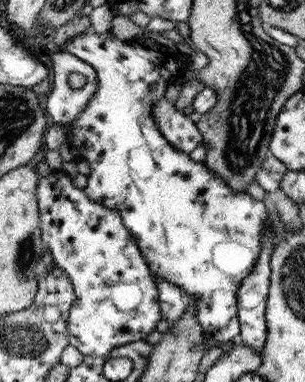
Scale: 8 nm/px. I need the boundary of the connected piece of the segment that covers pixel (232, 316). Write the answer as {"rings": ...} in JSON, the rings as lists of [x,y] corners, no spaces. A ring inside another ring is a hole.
{"rings":[[[89,29],[87,32],[71,36],[62,44],[62,51],[76,55],[79,59],[93,64],[99,79],[99,89],[85,111],[83,111],[83,114],[79,115],[77,121],[73,121],[72,125],[66,126],[68,130],[67,141],[75,148],[77,156],[84,158],[89,163],[91,169],[91,174],[87,176],[87,186],[84,191],[87,191],[86,194],[90,199],[95,199],[95,203],[103,203],[103,207],[121,213],[122,220],[125,221],[125,226],[133,233],[133,238],[141,248],[142,254],[150,266],[150,271],[157,279],[165,279],[169,283],[177,285],[181,291],[185,292],[194,301],[197,308],[196,316],[202,324],[206,337],[211,337],[220,343],[236,341],[241,336],[241,320],[238,318],[238,289],[247,276],[254,271],[259,254],[262,253],[262,232],[264,231],[264,223],[268,219],[265,205],[261,200],[255,200],[249,193],[231,189],[227,181],[223,180],[223,177],[217,176],[215,172],[207,168],[207,165],[191,161],[189,154],[173,149],[166,137],[162,135],[162,130],[154,118],[153,110],[154,103],[164,97],[165,90],[169,85],[169,79],[181,70],[180,68],[177,69],[177,61],[173,57],[169,57],[165,53],[161,55],[157,51],[145,49],[143,45],[139,45],[139,41],[121,40],[111,29],[104,34],[99,34]],[[152,83],[157,86],[151,88]]]}

